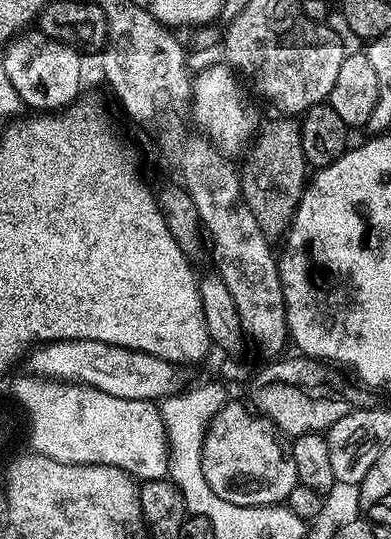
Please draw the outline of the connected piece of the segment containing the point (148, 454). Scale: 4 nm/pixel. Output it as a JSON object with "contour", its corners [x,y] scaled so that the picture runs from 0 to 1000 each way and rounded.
{"contour":[[[235,731],[240,742],[220,742],[210,757],[210,776],[169,783],[174,790],[77,790],[82,809],[79,837],[97,846],[133,850],[169,861],[266,861],[286,865],[350,892],[414,891],[430,879],[430,809],[419,801],[419,785],[407,755],[386,742],[335,742],[292,738],[292,731]]]}

